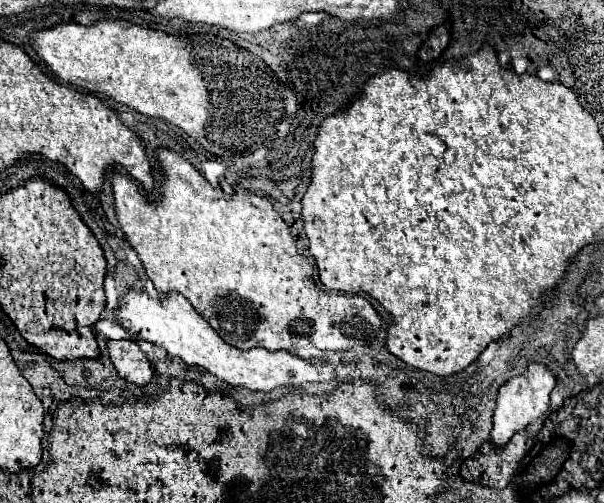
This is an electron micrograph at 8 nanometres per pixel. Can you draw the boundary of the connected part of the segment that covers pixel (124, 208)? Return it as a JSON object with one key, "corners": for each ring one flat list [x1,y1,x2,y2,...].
{"corners":[[160,149,158,159,164,169,164,181,160,201,156,203,150,203,140,195,140,189,128,177,116,173,112,179,116,215,124,239,138,253,158,293,182,293,216,333,238,349,266,347,268,351,278,351,300,349,310,343,318,349,342,351,368,343,378,335,382,323,370,301,356,295,318,289,320,285,314,279,314,267,296,251,290,227,274,211,268,199,258,197,252,191,226,195,222,189,214,189,204,175,170,149]]}

